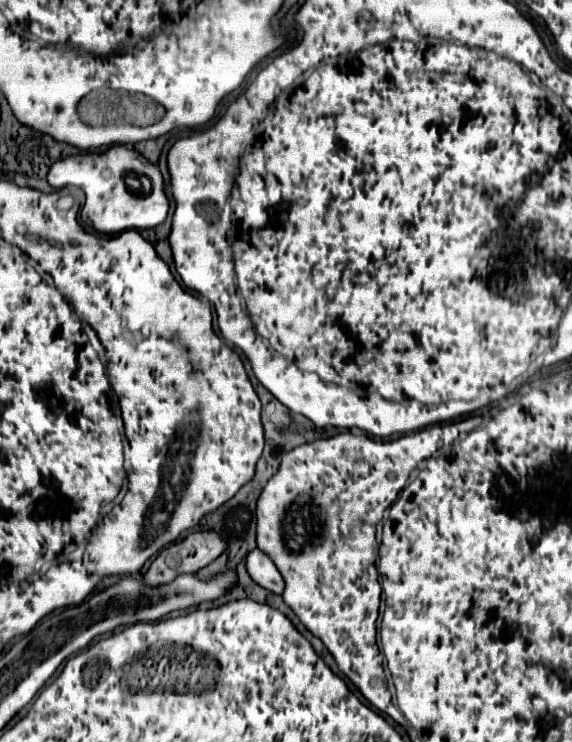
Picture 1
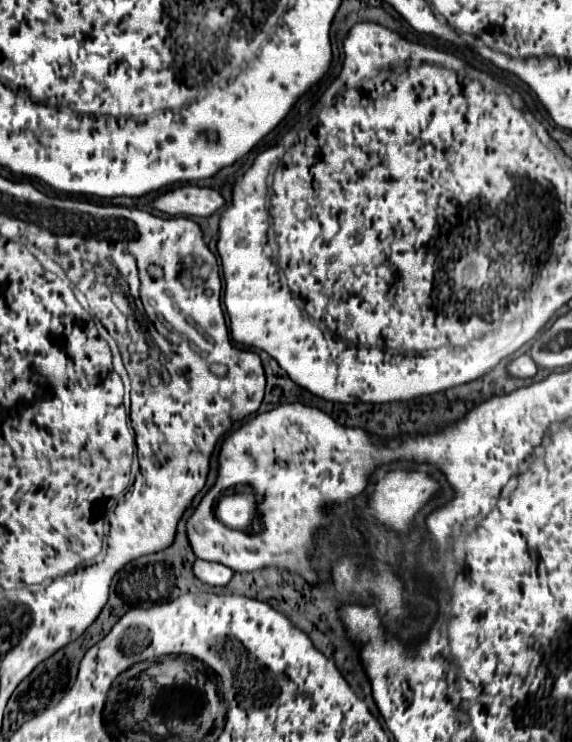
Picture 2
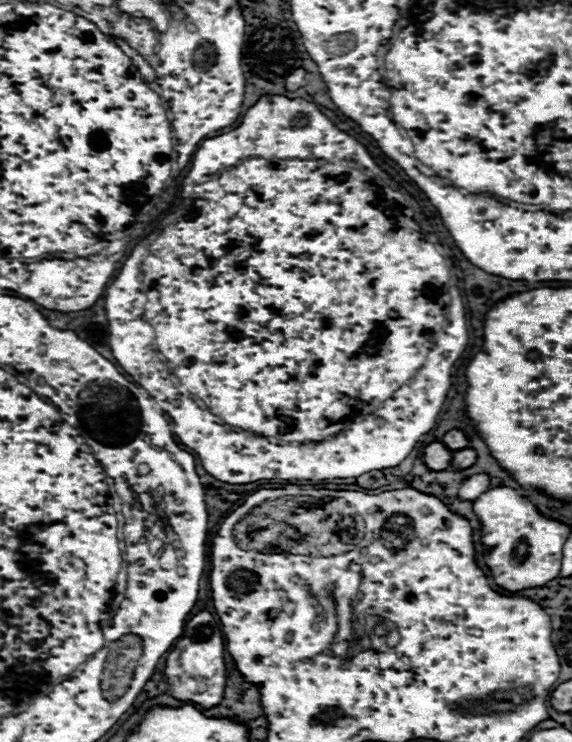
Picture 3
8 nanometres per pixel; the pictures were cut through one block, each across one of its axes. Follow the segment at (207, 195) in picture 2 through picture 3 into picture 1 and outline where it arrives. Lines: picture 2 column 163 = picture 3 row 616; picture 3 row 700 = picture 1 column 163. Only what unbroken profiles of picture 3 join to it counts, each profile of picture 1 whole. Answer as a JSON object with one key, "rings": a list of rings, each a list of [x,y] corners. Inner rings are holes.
{"rings":[[[112,146],[104,152],[84,152],[56,160],[48,172],[48,184],[52,188],[76,186],[84,190],[86,204],[82,214],[90,220],[90,226],[102,234],[154,228],[166,220],[170,208],[160,170],[126,146]]]}

